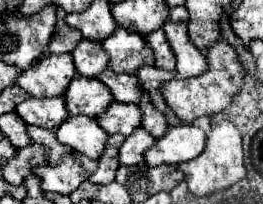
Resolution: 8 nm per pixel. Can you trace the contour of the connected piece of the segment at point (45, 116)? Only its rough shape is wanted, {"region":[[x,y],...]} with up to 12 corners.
{"region":[[62,97],[28,99],[16,113],[28,123],[56,131],[68,119]]}

